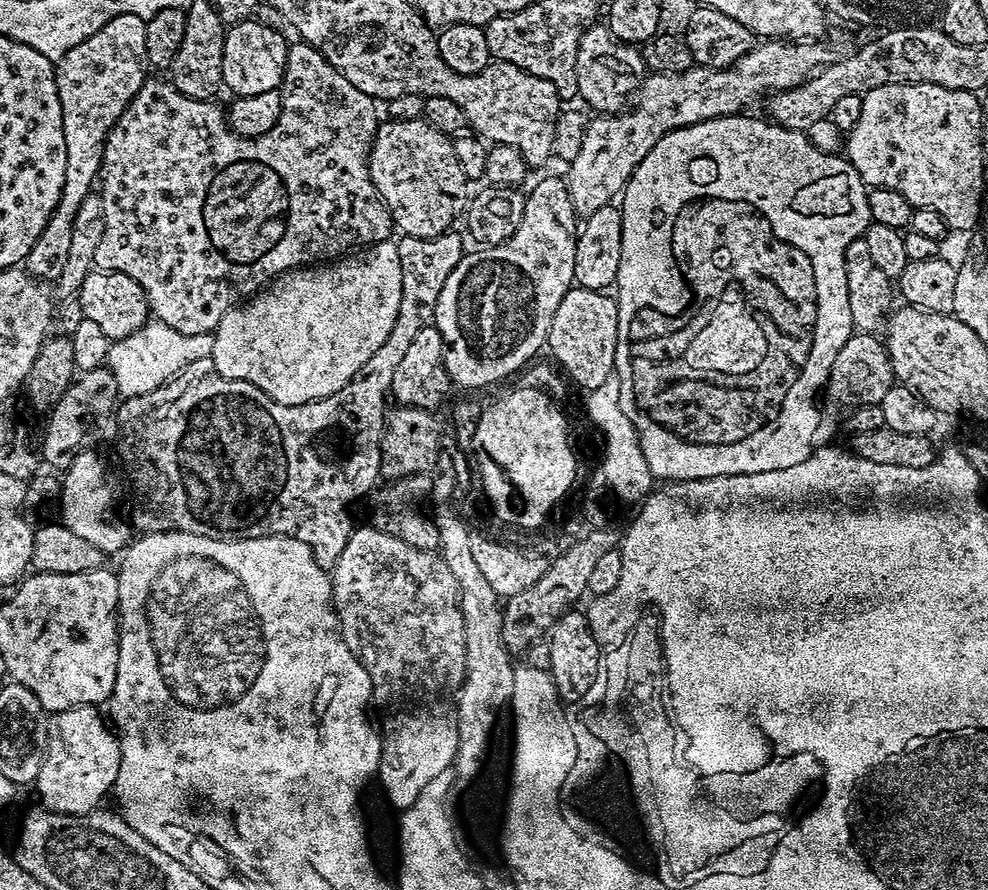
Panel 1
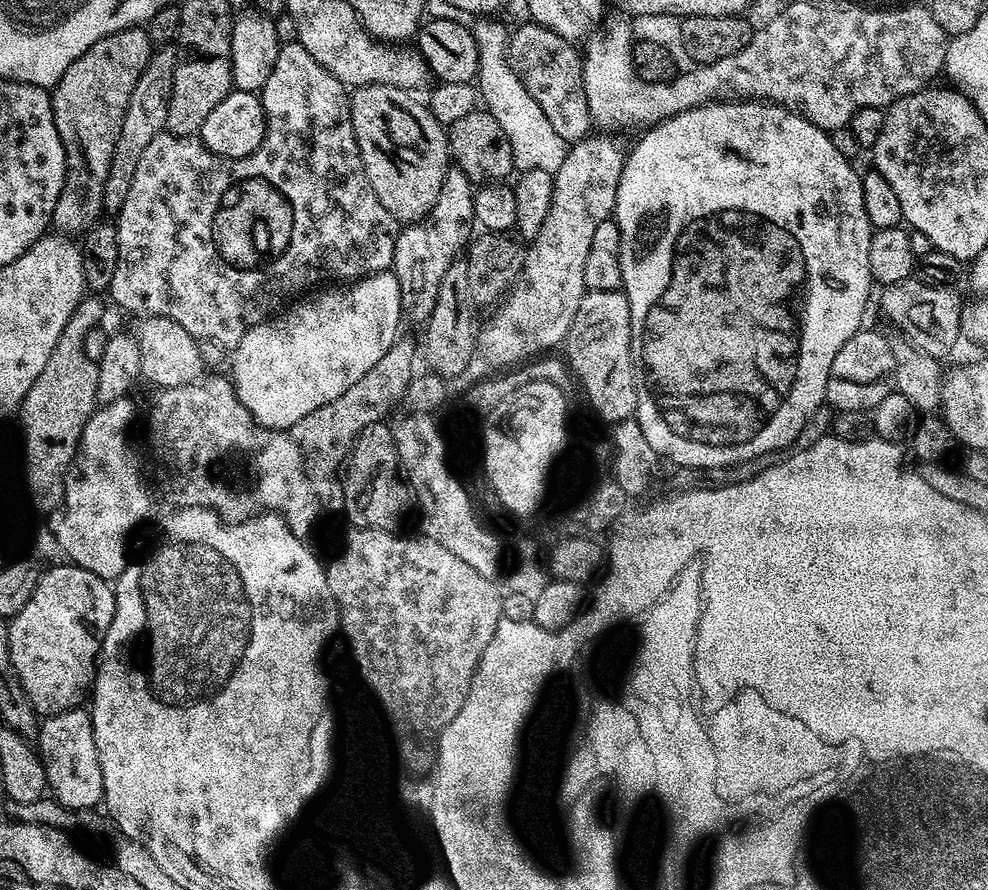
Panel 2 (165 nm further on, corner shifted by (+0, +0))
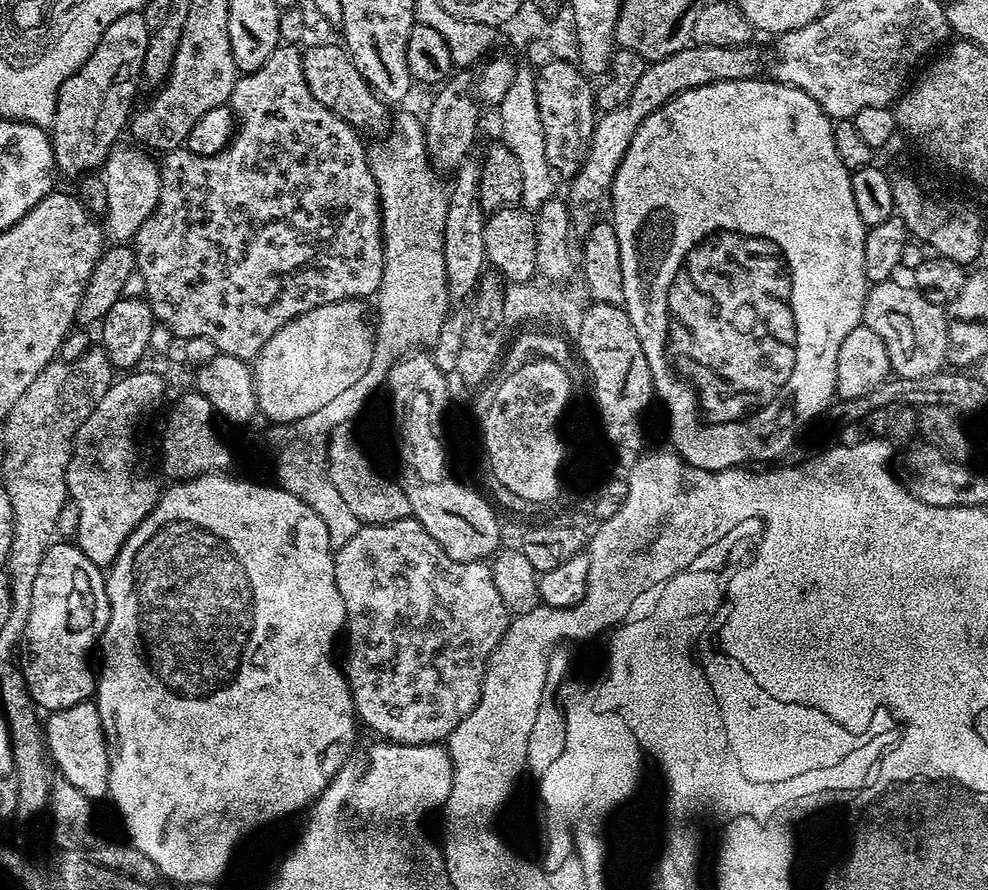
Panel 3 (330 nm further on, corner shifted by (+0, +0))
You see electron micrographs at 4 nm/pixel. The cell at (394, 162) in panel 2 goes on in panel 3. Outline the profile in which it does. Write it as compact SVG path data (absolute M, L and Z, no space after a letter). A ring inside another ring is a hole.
M339 43L336 44L316 44L309 52L303 53L306 86L310 86L310 94L314 94L314 98L318 98L322 106L329 108L335 116L342 118L353 128L369 128L372 132L383 133L383 128L388 124L389 105L376 95L376 91L365 82L362 74L358 74L347 51Z

